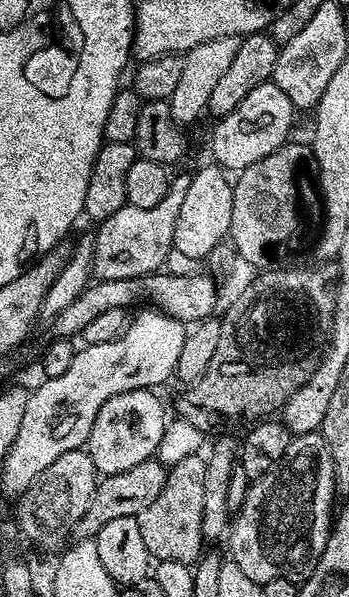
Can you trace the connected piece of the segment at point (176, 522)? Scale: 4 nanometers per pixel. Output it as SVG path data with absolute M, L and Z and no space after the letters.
M198 454L169 465L164 486L160 494L156 494L156 502L152 502L152 506L148 506L138 515L144 546L148 546L155 561L167 560L193 565L203 555L205 469L206 460Z

